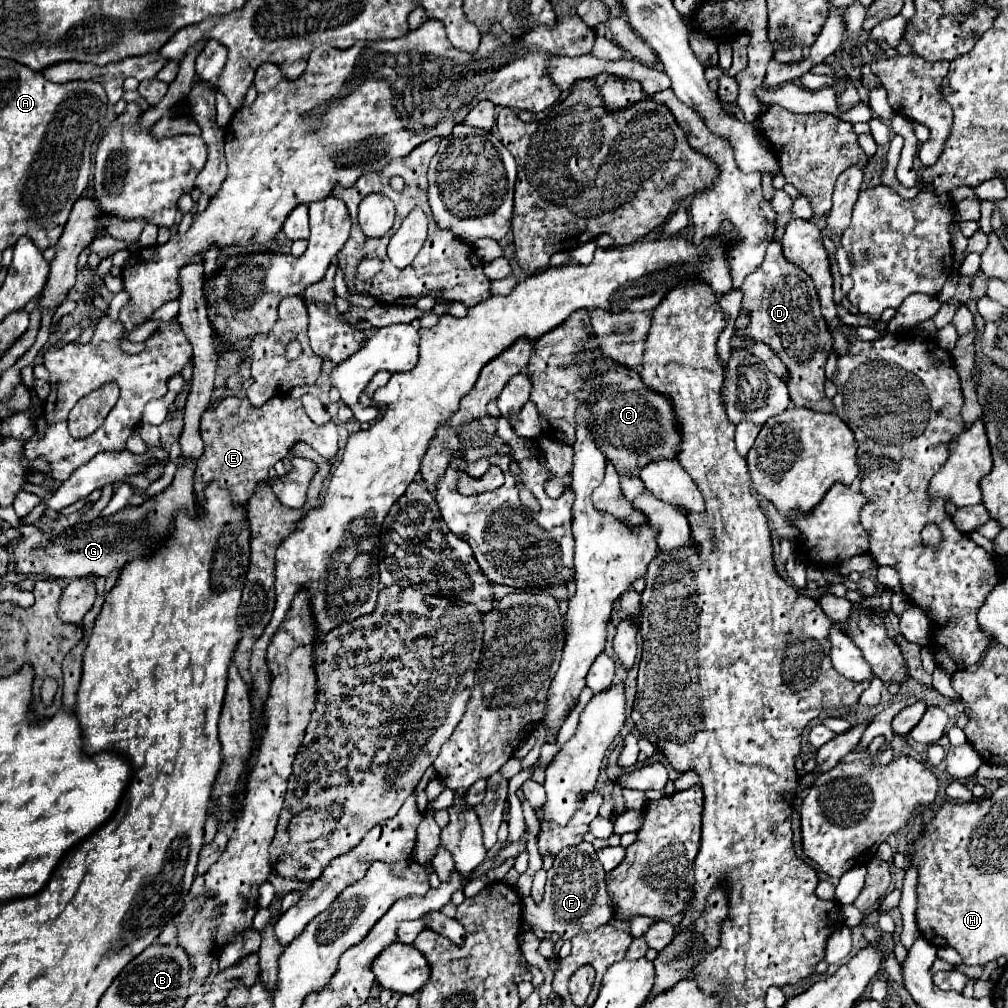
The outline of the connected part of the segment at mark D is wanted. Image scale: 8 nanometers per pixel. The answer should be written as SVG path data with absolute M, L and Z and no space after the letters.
M780 242L768 244L764 262L746 276L742 284L742 312L748 312L748 326L746 336L768 344L774 354L784 362L788 370L788 392L790 400L796 406L806 406L812 410L832 412L836 414L834 404L824 394L824 364L832 352L832 334L826 326L824 316L820 314L820 300L812 280L806 278L808 274L784 260Z

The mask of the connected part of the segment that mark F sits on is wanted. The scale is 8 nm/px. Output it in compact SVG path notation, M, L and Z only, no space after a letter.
M580 842L576 848L564 848L548 870L546 894L540 906L522 906L522 916L530 926L540 928L546 934L556 934L564 940L580 932L592 932L614 918L614 904L608 898L606 878L602 864L596 858L596 850L588 842Z

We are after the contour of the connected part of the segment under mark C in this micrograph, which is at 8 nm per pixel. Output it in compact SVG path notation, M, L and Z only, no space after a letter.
M582 310L540 336L540 346L528 364L528 378L532 382L530 400L540 412L544 434L552 434L552 438L572 444L576 432L576 410L586 402L594 412L590 432L596 446L604 452L606 460L616 466L620 476L638 476L648 462L660 458L676 460L682 432L676 422L672 400L666 394L660 396L660 392L650 390L636 370L606 356L598 348L598 338L592 332L590 312L584 312L584 320L580 320L580 316Z

